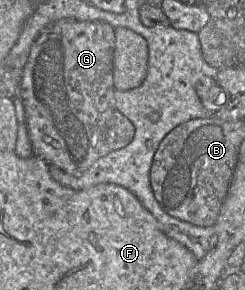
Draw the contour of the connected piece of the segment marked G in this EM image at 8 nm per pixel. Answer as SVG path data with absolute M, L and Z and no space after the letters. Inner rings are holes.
M61 19L36 36L20 82L34 156L78 175L99 157L131 143L135 127L115 106L114 50L115 28L101 21Z

